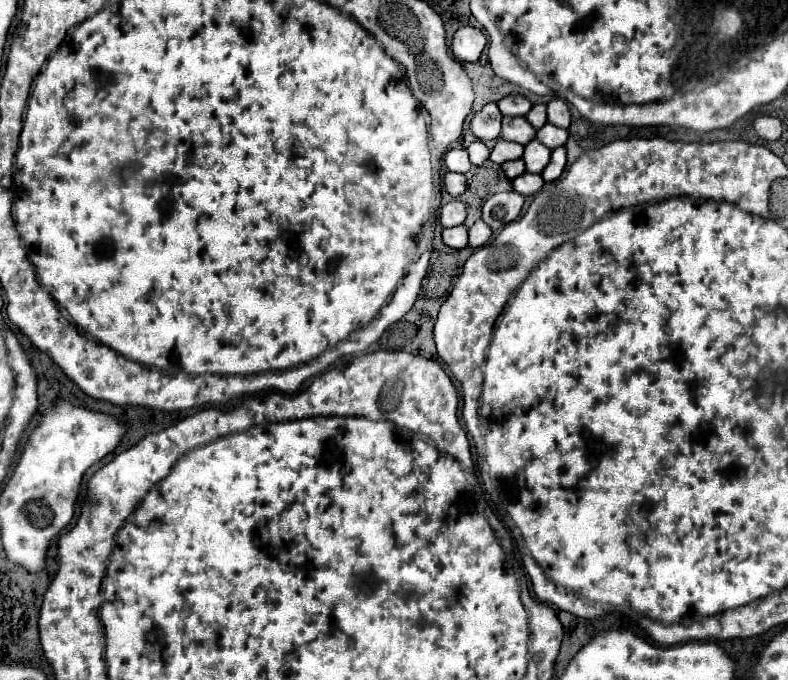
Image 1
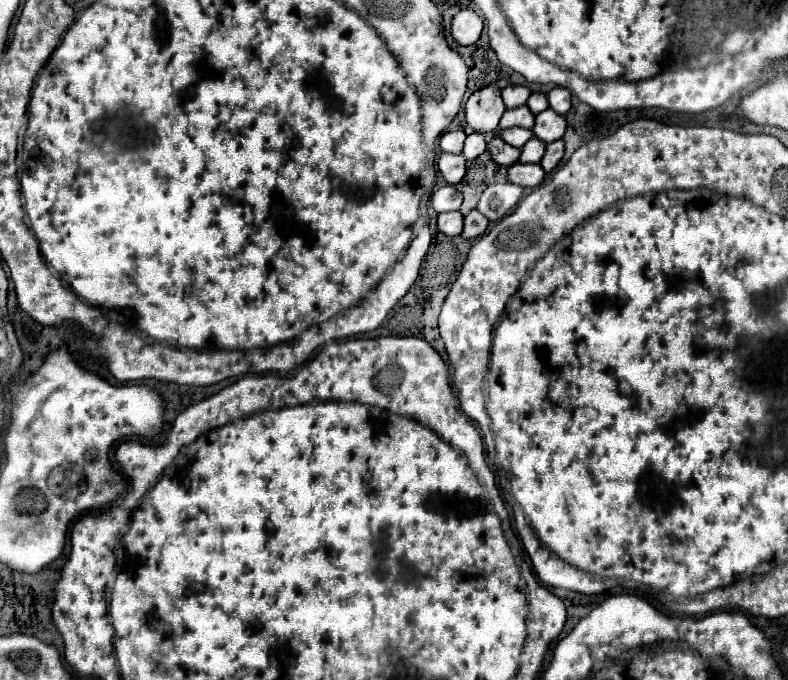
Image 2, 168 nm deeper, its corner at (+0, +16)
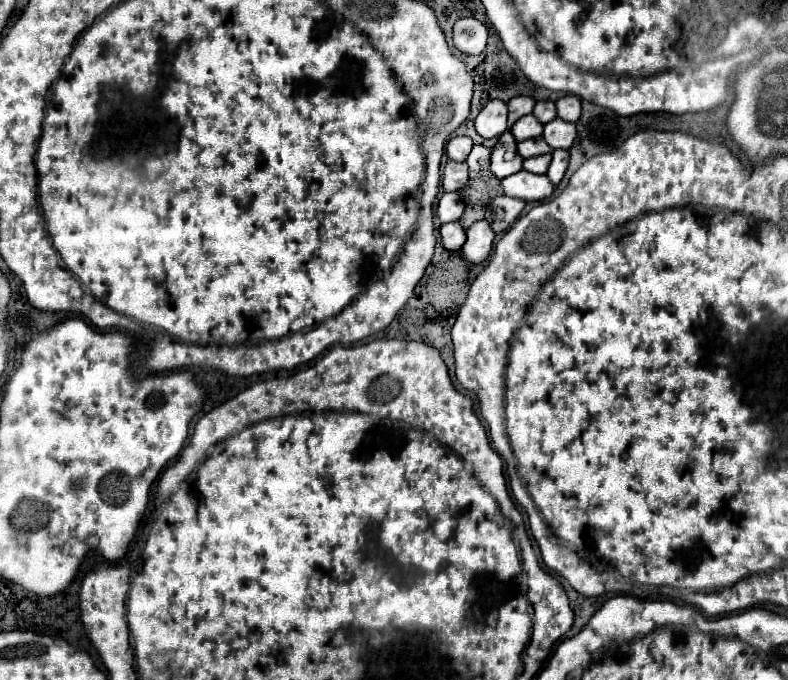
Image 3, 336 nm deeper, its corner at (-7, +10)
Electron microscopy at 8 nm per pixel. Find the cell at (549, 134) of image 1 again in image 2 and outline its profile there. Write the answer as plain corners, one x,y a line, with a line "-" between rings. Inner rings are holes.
551,108
543,110
541,114
535,116
535,126
533,126
533,134
543,140
545,144
555,142
563,136
565,132
565,118
557,112
553,112

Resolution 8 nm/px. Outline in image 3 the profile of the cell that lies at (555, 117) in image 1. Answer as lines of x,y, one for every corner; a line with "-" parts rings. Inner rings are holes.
564,96
556,102
558,118
566,122
576,122
580,118
580,98
578,96

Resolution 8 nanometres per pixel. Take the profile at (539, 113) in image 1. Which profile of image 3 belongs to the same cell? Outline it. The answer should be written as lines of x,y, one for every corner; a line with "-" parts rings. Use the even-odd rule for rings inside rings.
536,102
532,114
534,114
542,124
546,124
548,120
554,120
554,118
556,118
556,106
554,106
554,102

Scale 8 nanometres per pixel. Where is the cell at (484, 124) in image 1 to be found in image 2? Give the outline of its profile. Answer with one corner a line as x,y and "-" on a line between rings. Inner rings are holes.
495,84
473,92
465,104
467,124
475,132
497,130
503,112
505,112
505,104
501,100
501,90

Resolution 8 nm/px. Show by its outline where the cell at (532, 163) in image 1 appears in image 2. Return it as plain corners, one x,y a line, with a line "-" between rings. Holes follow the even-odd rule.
533,136
523,148
521,148
521,158
519,162
527,162
527,164
537,164
541,162
545,154
545,142
537,140
537,136

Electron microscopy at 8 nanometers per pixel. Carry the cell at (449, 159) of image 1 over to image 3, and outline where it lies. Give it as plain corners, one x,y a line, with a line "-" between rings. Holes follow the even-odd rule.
456,136
446,146
448,158
456,160
456,162
464,162
466,156
470,154
470,150
472,150
472,140
468,136

